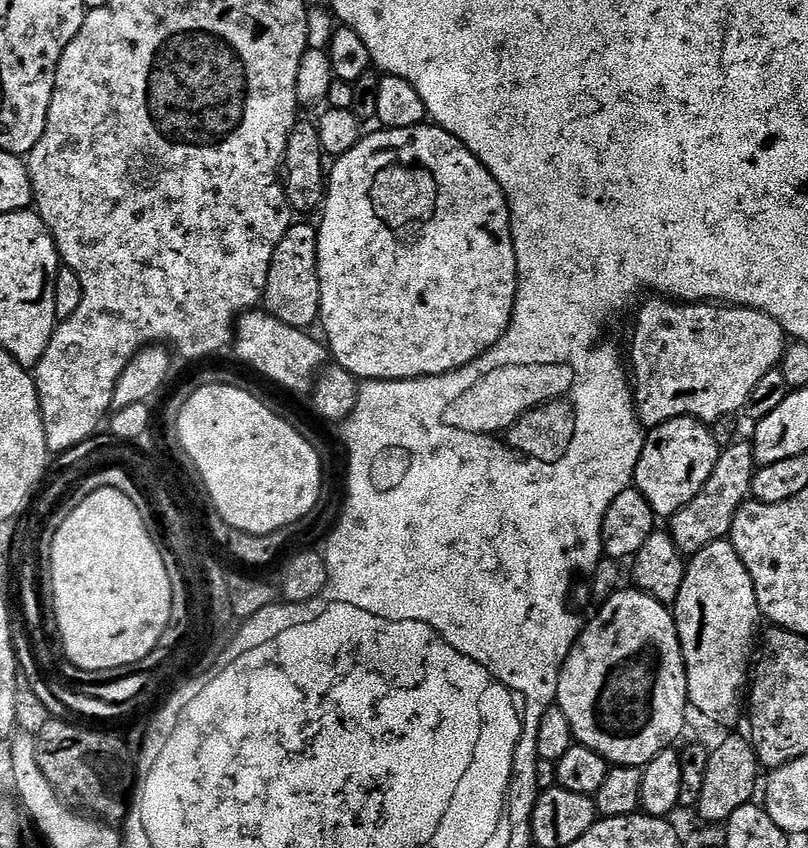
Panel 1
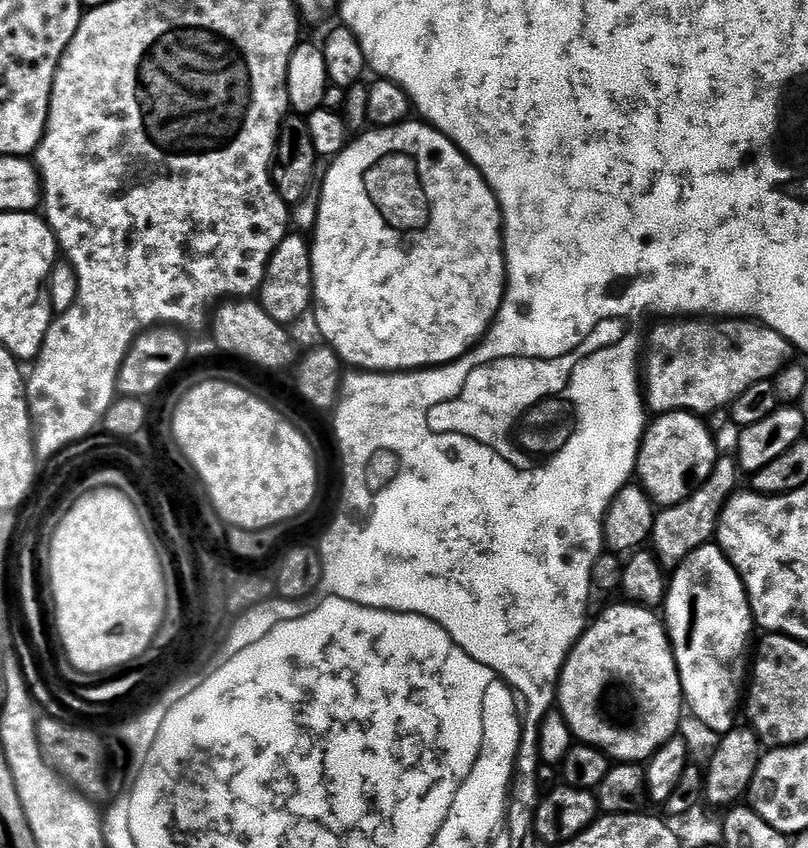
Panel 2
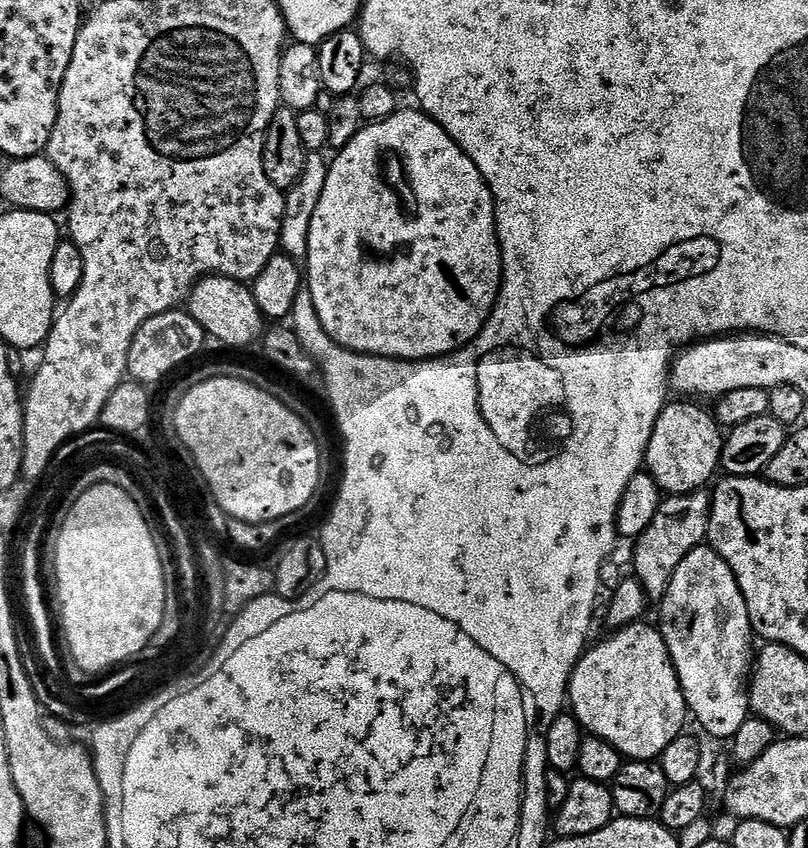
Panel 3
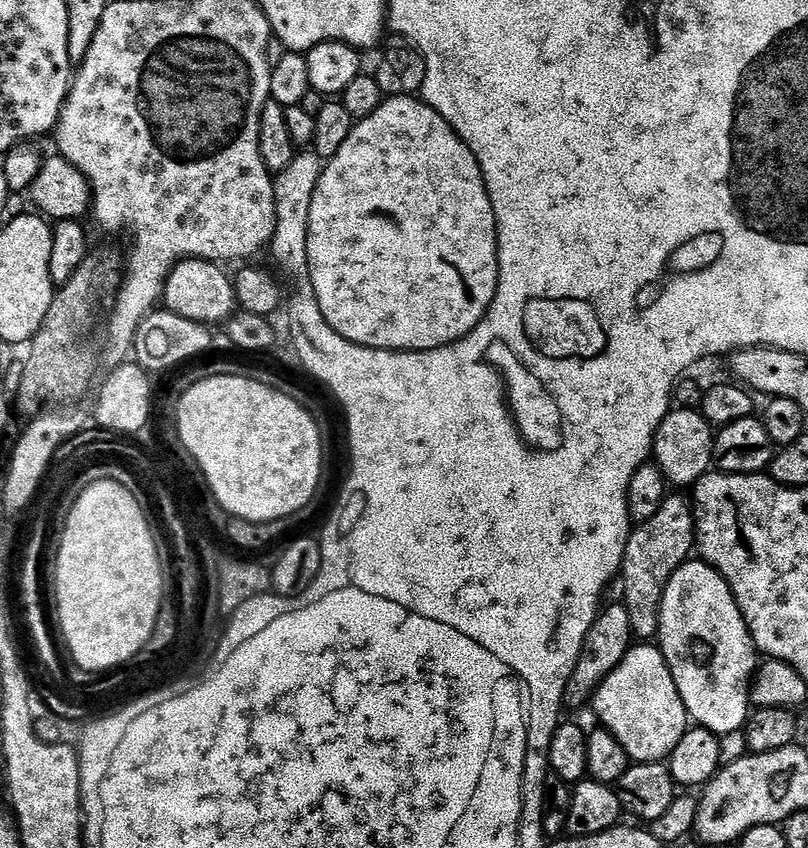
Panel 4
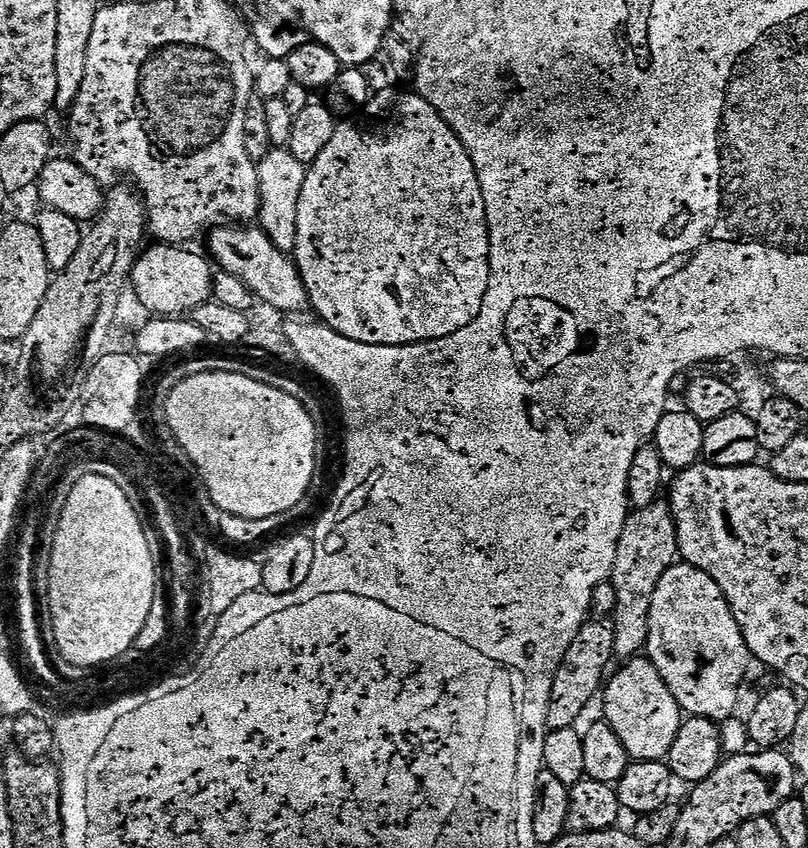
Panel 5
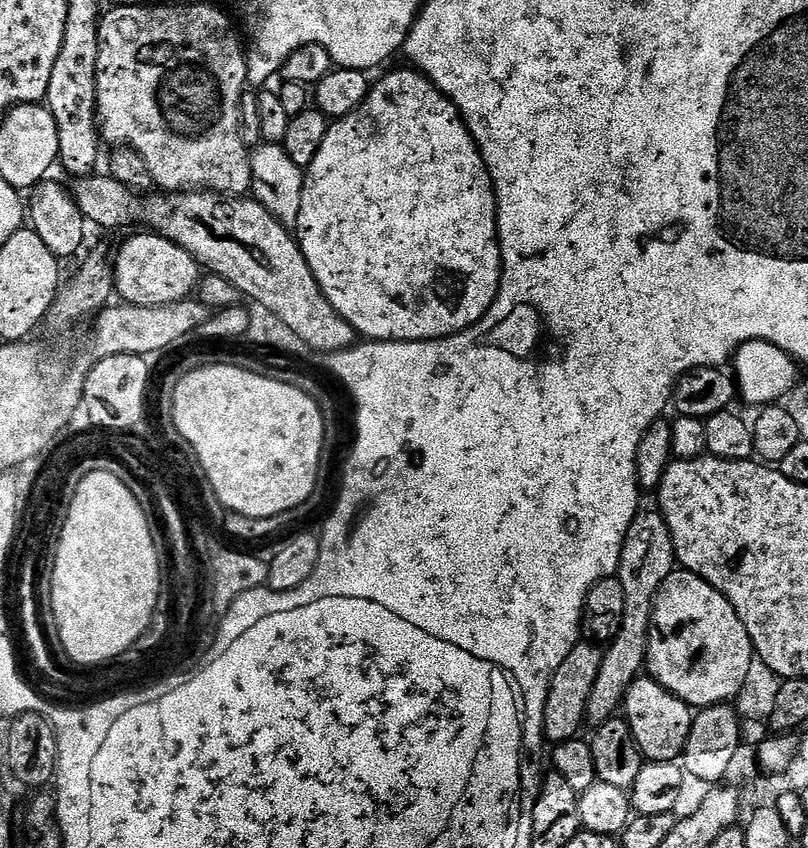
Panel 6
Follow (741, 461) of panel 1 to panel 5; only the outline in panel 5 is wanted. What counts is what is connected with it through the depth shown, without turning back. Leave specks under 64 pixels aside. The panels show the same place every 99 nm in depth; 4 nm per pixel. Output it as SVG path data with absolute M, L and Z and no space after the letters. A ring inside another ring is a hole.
M657 502L645 508L635 509L629 515L618 542L618 554L612 567L610 585L616 591L616 629L617 645L647 645L650 634L650 606L654 602L654 590L666 570L677 563L680 556L676 522L672 509L667 503Z

